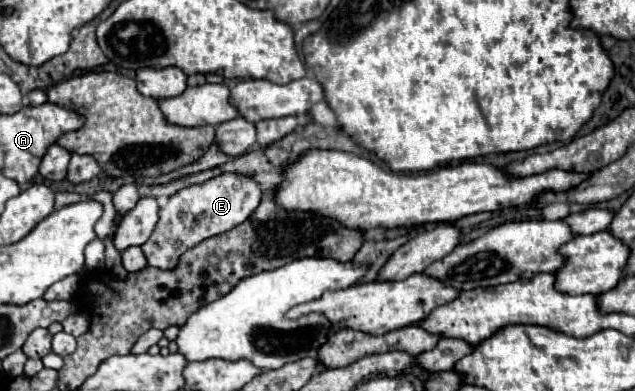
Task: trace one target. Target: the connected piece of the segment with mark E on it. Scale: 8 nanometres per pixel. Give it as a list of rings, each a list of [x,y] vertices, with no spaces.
[[[219,174],[203,184],[195,184],[179,190],[169,198],[169,202],[159,210],[159,222],[151,238],[141,246],[149,266],[155,268],[175,268],[179,258],[199,242],[229,232],[231,228],[243,224],[251,212],[261,202],[261,186],[245,174]]]

